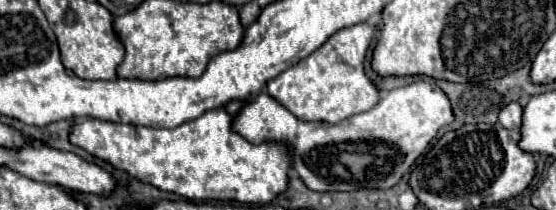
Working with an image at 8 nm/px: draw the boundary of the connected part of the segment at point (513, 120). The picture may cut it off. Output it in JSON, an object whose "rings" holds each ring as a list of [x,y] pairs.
{"rings":[[[515,102],[515,104],[507,104],[507,108],[503,108],[503,112],[499,112],[499,124],[507,130],[519,130],[521,126],[521,104]]]}

